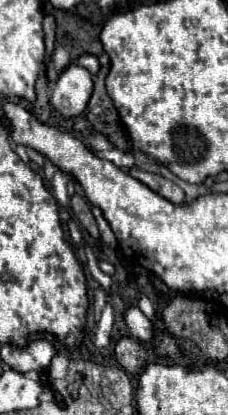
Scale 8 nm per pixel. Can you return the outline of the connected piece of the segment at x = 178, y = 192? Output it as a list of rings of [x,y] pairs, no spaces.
[[[131,168],[129,170],[129,174],[133,176],[133,178],[137,178],[137,180],[141,180],[143,184],[147,184],[153,192],[157,192],[157,194],[161,194],[163,198],[167,198],[169,202],[173,202],[173,204],[181,204],[183,200],[185,200],[185,192],[175,184],[175,182],[171,182],[171,180],[167,180],[167,178],[163,178],[161,174],[153,174],[153,172],[145,172],[145,170],[141,170],[141,168]]]

